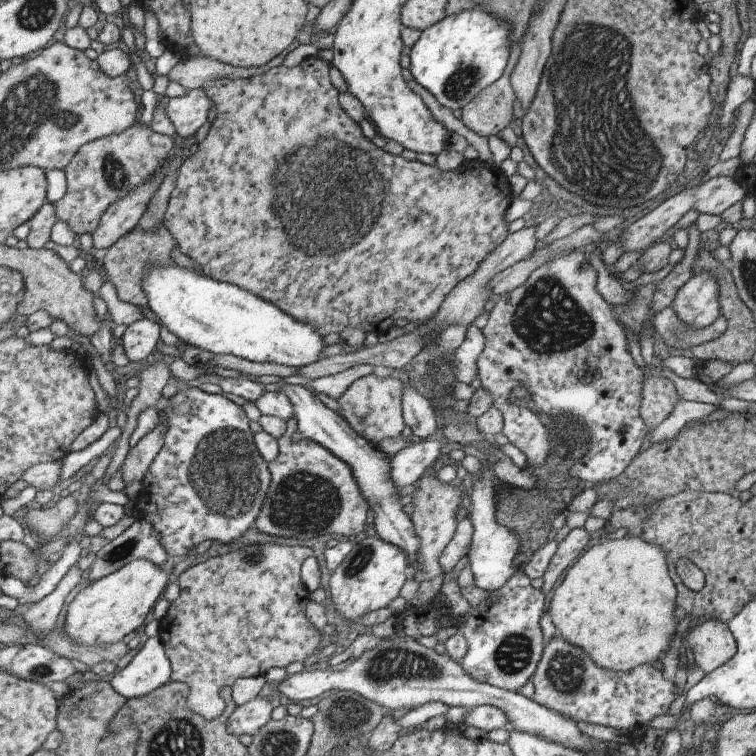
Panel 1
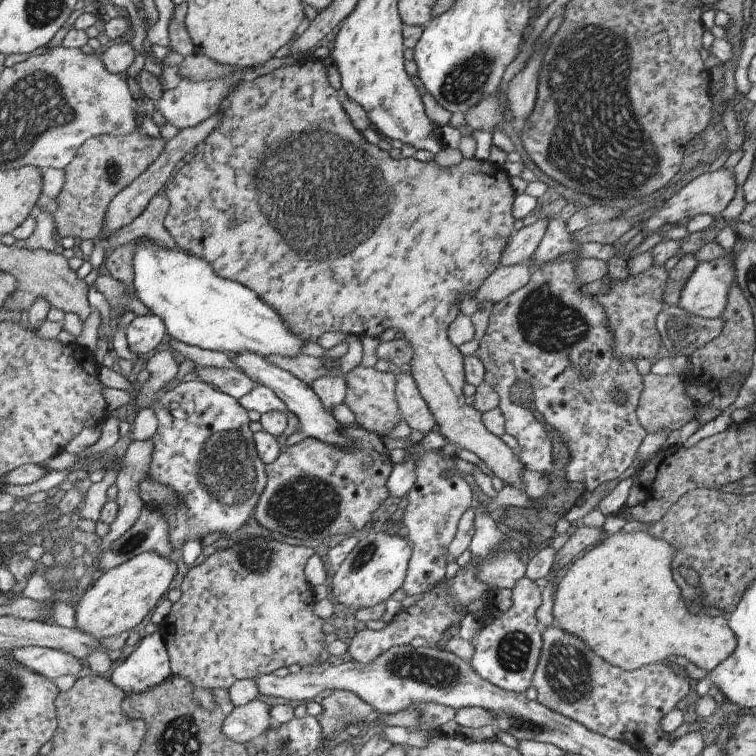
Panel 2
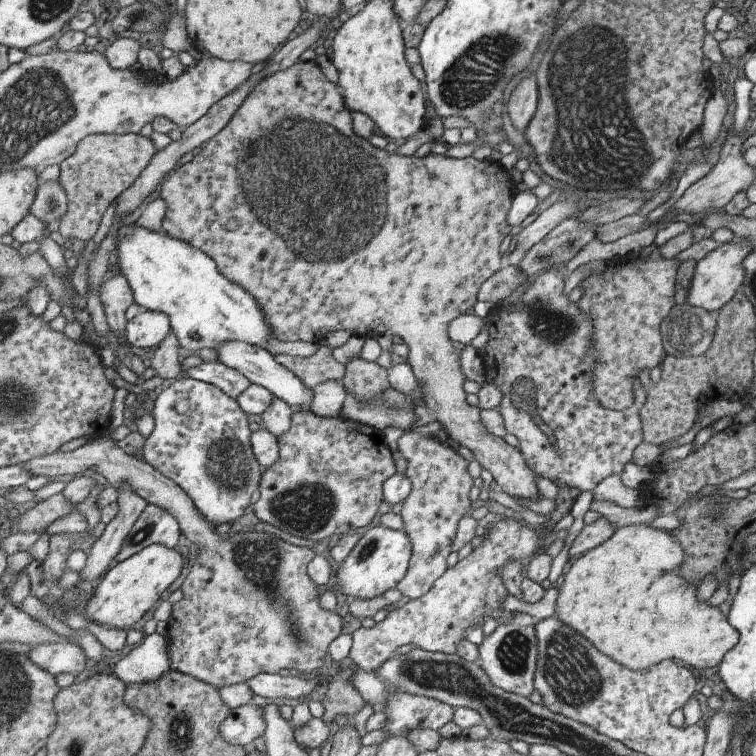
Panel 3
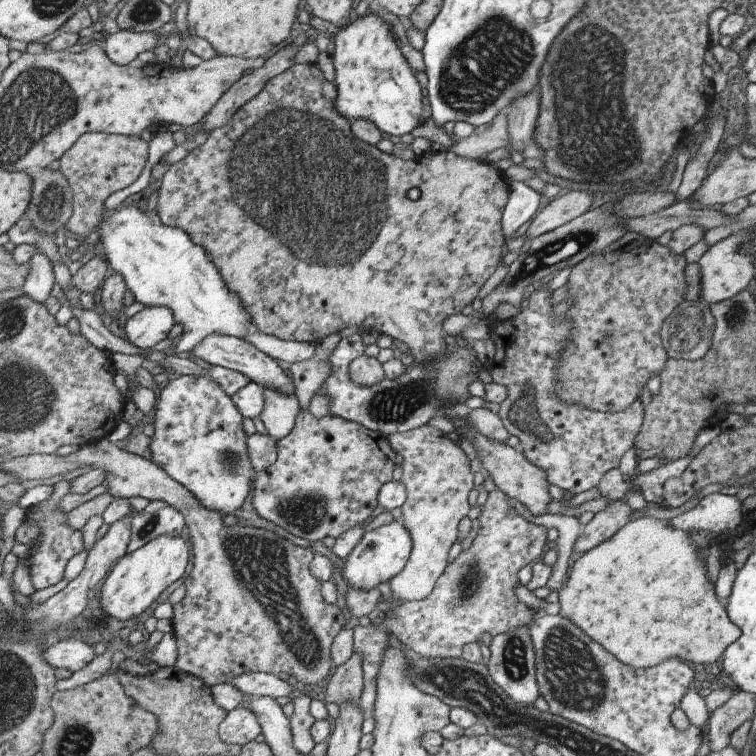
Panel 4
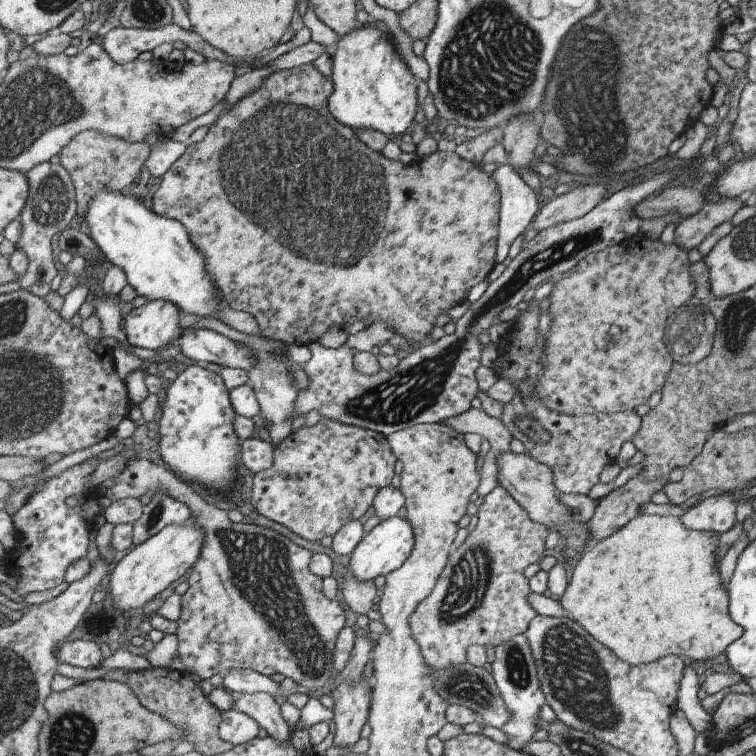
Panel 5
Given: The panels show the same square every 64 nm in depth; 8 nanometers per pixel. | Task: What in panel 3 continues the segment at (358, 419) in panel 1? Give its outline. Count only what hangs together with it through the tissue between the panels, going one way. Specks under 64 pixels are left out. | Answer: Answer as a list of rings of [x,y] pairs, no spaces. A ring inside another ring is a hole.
[[[360,357],[344,366],[341,382],[346,392],[353,394],[359,402],[379,398],[381,390],[390,387],[386,370]]]

